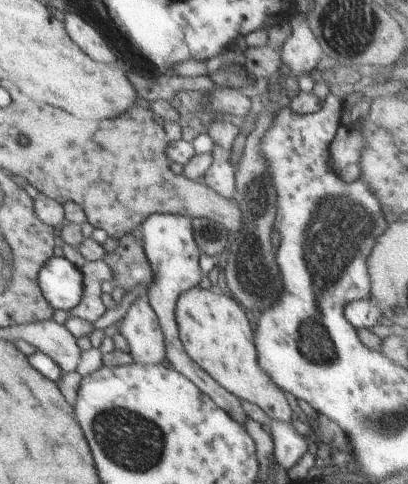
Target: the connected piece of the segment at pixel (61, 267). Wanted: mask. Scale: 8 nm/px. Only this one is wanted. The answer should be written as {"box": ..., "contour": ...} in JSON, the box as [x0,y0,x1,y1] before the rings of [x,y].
{"box":[38,257,83,311],"contour":[[[65,257],[49,258],[38,273],[38,285],[54,310],[70,311],[83,295],[82,271]]]}

